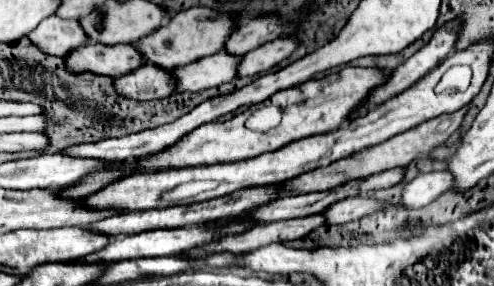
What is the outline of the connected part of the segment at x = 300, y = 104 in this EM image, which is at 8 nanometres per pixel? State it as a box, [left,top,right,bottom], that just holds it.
[55,67,383,201]

